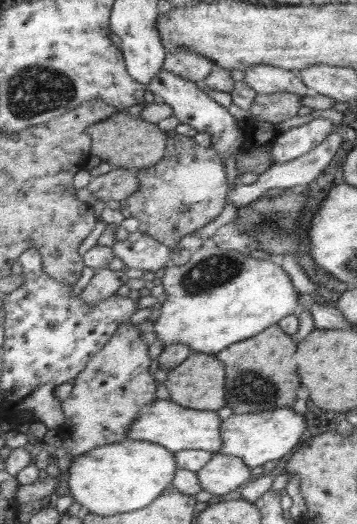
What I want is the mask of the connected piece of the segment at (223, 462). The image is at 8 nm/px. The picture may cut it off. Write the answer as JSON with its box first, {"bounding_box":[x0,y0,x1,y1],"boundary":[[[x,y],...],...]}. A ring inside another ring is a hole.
{"bounding_box":[196,452,251,500],"boundary":[[[218,452],[196,474],[201,489],[214,495],[214,500],[236,491],[251,480],[251,469],[242,458]]]}

